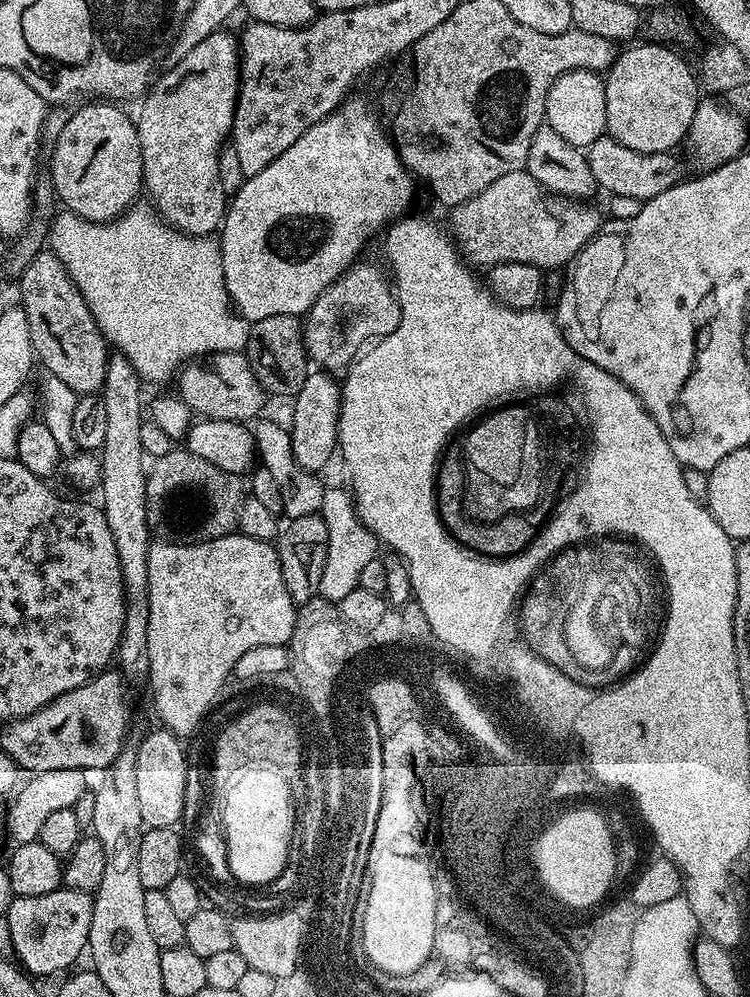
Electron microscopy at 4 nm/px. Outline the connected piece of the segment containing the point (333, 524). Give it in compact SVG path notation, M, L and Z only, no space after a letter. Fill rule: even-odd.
M345 487L325 489L319 515L327 528L327 558L322 582L319 583L319 595L330 600L329 603L338 604L351 590L359 587L362 569L377 557L380 543L361 522L356 512L355 497Z

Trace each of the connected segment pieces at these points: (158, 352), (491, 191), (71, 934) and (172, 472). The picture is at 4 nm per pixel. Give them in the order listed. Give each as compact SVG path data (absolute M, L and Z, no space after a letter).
M133 203L114 222L87 220L61 211L61 216L50 224L50 251L61 260L81 291L107 343L132 363L141 381L164 384L190 360L210 352L243 352L252 324L229 301L219 239L212 234L181 232L155 207L140 203Z
M527 170L502 174L502 178L498 178L498 182L490 182L490 186L482 190L482 194L451 209L450 235L461 257L472 266L477 266L476 264L491 266L502 262L530 262L541 270L563 269L571 264L573 258L596 237L596 231L600 229L602 212L600 216L599 210L591 208L588 204L591 203L581 202L576 198L553 196Z
M63 886L50 894L18 896L13 899L6 913L10 924L10 942L13 943L12 951L19 967L29 977L52 976L55 972L64 971L67 973L73 967L71 964L80 955L85 955L93 899L91 892L79 892Z
M173 450L167 452L165 456L155 457L151 461L150 467L147 469L148 480L152 484L152 492L168 492L168 488L172 488L172 484L192 484L192 488L202 488L205 492L212 492L212 508L216 508L216 512L212 512L212 520L208 520L208 524L204 524L204 536L208 540L214 538L222 538L223 536L233 535L237 531L236 519L240 513L240 502L246 495L246 488L242 483L241 477L230 474L226 470L218 470L218 466L210 466L210 462L206 462L206 458L198 458L194 453L187 450Z

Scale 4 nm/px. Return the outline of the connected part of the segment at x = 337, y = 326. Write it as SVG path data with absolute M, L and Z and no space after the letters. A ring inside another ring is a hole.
M357 263L338 277L308 309L303 323L304 342L313 363L332 374L343 373L352 367L381 336L388 336L400 321L400 304L389 277L384 276L372 264Z

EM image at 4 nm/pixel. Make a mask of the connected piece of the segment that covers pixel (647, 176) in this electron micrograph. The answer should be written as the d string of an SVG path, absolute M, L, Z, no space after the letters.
M607 134L597 138L586 150L586 155L597 189L608 196L646 201L670 190L686 176L685 161L680 161L675 151L642 154L638 150L630 150L630 146L622 146L622 142Z

